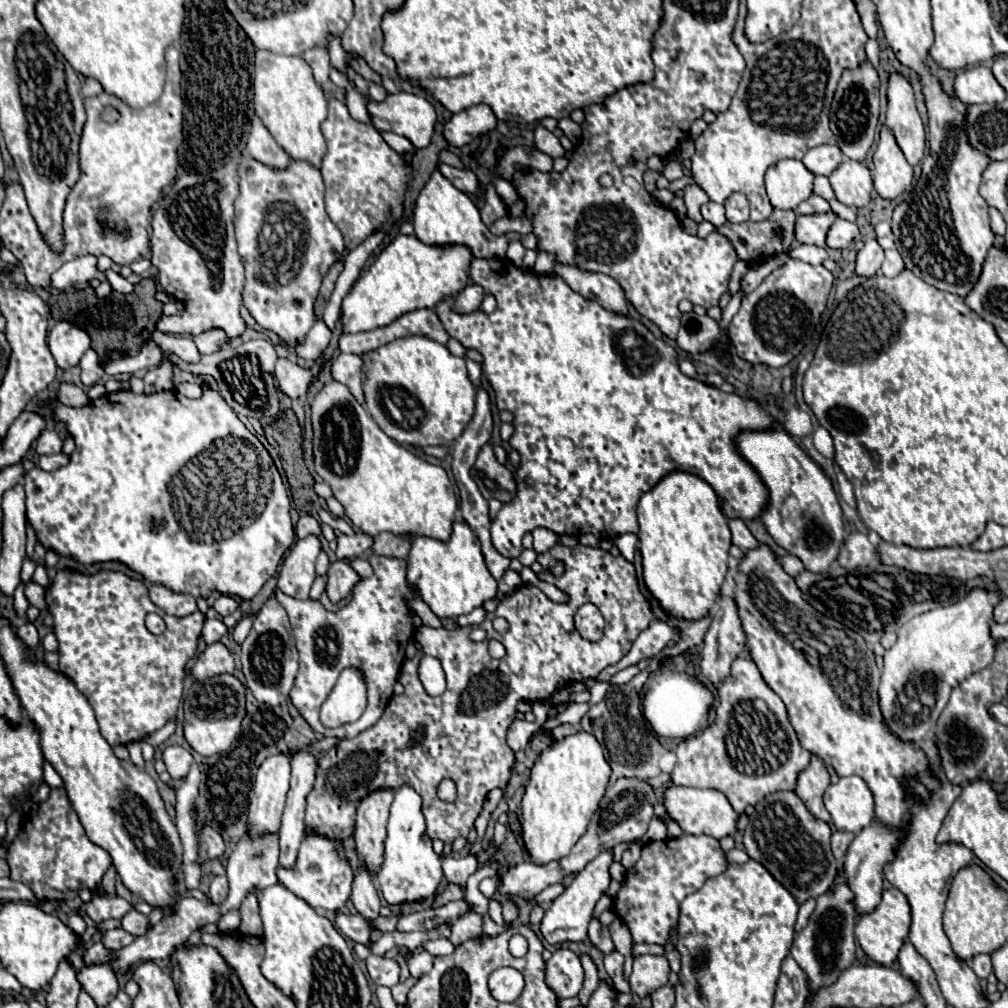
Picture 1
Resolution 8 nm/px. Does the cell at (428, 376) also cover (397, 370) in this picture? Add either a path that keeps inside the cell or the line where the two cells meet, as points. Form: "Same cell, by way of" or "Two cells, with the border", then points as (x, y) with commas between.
Same cell, by way of (411, 376)

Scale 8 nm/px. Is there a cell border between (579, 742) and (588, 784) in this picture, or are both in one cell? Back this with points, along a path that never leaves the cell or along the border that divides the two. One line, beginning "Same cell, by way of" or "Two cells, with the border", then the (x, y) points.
Same cell, by way of (576, 764)

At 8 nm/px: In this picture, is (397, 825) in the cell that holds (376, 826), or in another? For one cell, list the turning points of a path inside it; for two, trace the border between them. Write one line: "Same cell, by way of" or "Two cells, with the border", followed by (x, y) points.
Two cells, with the border (374, 873), (378, 872), (381, 867), (381, 860), (384, 850), (384, 841), (387, 837), (387, 822), (389, 819), (389, 810), (392, 806), (395, 792)

